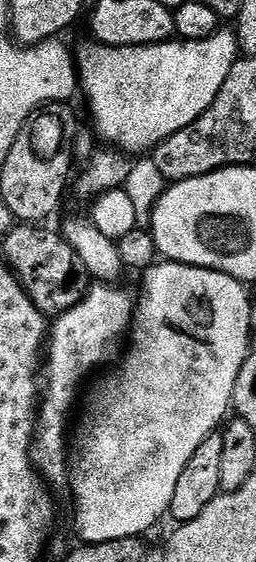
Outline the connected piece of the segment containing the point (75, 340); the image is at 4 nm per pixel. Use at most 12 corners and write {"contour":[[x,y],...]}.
{"contour":[[88,287],[54,317],[31,458],[69,472],[79,387],[124,339],[136,297]]}

